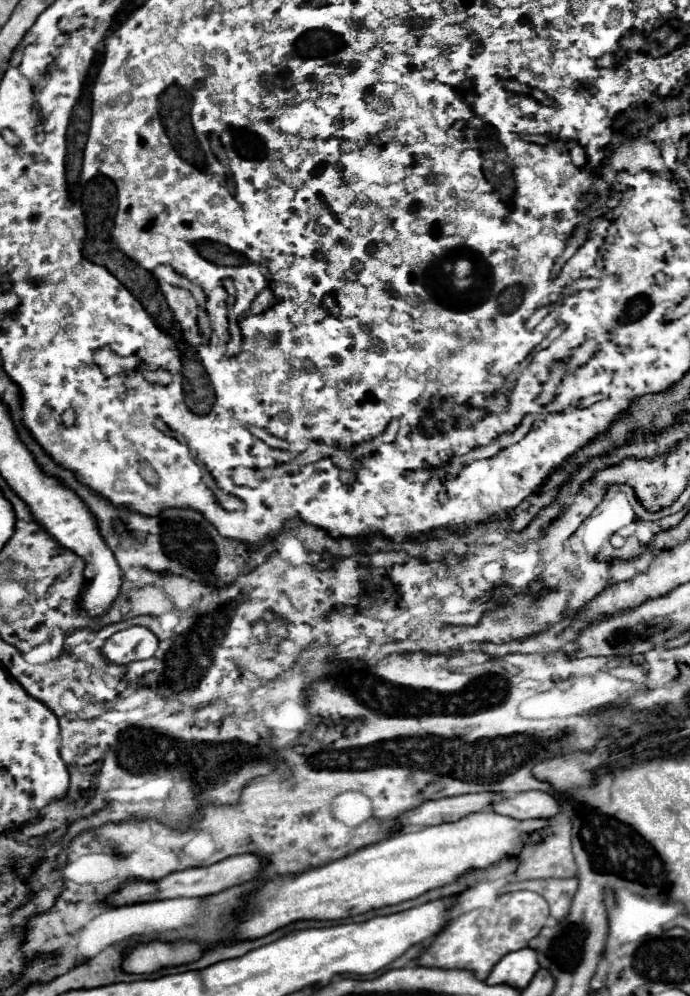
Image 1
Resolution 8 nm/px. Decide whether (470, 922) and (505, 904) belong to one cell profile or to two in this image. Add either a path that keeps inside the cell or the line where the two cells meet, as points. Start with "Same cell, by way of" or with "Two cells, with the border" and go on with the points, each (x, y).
Same cell, by way of (471, 918), (485, 915)

